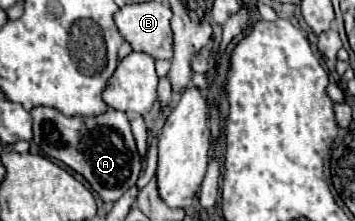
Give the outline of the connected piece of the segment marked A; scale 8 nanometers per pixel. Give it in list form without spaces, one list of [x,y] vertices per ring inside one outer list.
[[[35,107],[31,117],[33,141],[43,149],[43,153],[63,161],[75,173],[81,173],[105,203],[117,201],[129,187],[137,183],[141,173],[141,157],[131,135],[129,119],[123,111],[107,109],[95,117],[65,117],[53,107]]]

